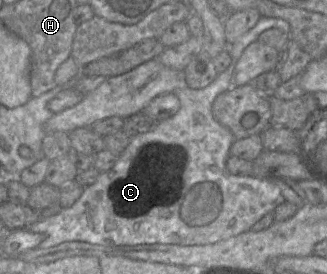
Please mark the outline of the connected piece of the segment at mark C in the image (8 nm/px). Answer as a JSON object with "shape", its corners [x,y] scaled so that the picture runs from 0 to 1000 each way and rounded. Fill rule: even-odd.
{"shape":[[[798,58],[786,88],[697,164],[706,234],[627,321],[587,325],[569,307],[541,318],[529,339],[550,369],[544,409],[480,449],[459,478],[398,500],[346,609],[309,628],[297,657],[257,682],[254,704],[217,752],[150,792],[125,792],[86,825],[107,850],[138,858],[116,894],[144,909],[205,880],[257,880],[318,898],[385,898],[431,891],[633,894],[725,861],[768,839],[771,825],[813,781],[872,737],[856,690],[817,653],[777,642],[725,642],[691,609],[700,544],[719,504],[651,427],[645,387],[664,347],[713,314],[713,263],[740,186],[792,128],[826,102],[884,124],[887,91],[859,66]]]}

